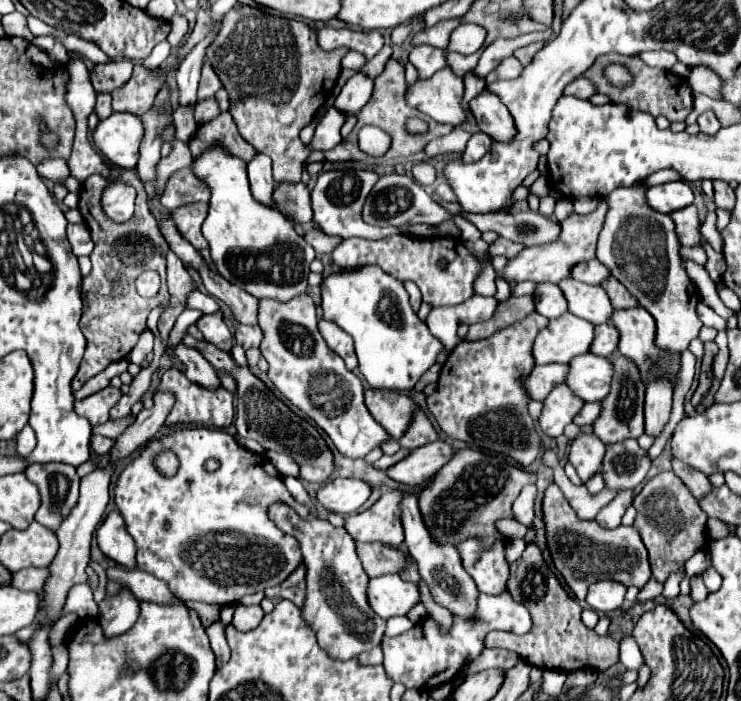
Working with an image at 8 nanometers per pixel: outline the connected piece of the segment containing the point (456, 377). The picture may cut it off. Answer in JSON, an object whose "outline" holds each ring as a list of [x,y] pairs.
{"outline":[[[530,313],[526,319],[496,331],[488,339],[462,341],[450,351],[440,371],[438,389],[428,397],[430,413],[446,435],[482,449],[510,455],[524,467],[528,467],[542,453],[536,421],[526,409],[530,399],[522,389],[522,379],[534,369],[532,343],[538,331],[546,325],[546,317]]]}

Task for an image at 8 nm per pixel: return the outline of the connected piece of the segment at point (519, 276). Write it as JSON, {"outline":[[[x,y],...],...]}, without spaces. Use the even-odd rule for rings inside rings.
{"outline":[[[600,201],[598,207],[588,213],[588,215],[570,215],[566,221],[562,221],[562,237],[556,243],[550,245],[536,245],[536,247],[526,247],[516,255],[514,259],[508,259],[508,265],[504,267],[504,273],[500,275],[508,283],[520,283],[520,281],[548,281],[548,283],[558,283],[560,279],[570,275],[570,267],[580,261],[590,261],[596,257],[596,241],[598,233],[604,225],[604,213],[606,213],[606,203]]]}

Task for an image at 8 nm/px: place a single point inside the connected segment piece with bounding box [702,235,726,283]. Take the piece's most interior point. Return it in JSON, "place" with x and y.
{"place":[715,265]}

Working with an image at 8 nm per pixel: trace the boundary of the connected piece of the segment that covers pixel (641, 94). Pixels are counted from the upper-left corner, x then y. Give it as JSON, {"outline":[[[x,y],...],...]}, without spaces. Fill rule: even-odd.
{"outline":[[[614,53],[602,55],[602,57],[596,59],[594,67],[590,67],[590,71],[586,71],[584,77],[594,81],[598,93],[606,93],[614,103],[624,103],[624,105],[628,105],[632,109],[646,111],[646,113],[650,113],[654,117],[664,115],[668,121],[684,121],[688,117],[688,113],[692,111],[692,91],[690,91],[686,79],[678,77],[674,73],[656,69],[656,67],[648,67],[638,57],[624,57],[624,55],[614,55]],[[610,63],[620,63],[624,67],[628,67],[628,71],[632,75],[632,83],[628,87],[618,89],[604,77],[604,67],[608,67]]]}

